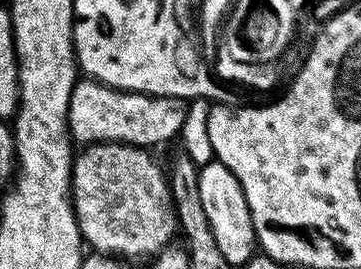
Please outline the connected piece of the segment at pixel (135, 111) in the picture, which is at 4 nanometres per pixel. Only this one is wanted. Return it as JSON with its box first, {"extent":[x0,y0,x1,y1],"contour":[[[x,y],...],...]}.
{"extent":[67,77,188,148],"contour":[[[80,77],[69,96],[67,129],[79,144],[123,142],[127,146],[156,148],[170,138],[178,139],[185,124],[188,103],[182,98],[138,94],[132,90],[118,90],[98,82],[95,78]]]}

